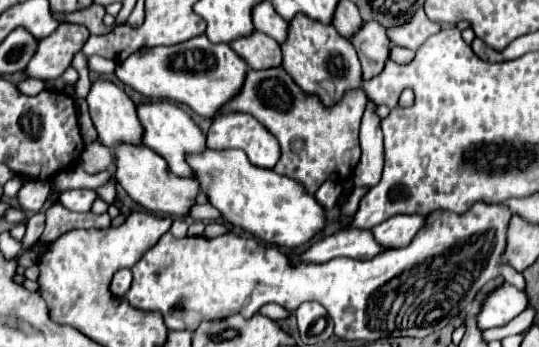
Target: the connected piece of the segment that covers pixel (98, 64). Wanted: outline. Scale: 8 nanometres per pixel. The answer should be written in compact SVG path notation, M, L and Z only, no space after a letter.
M91 56L87 59L88 69L102 73L110 74L113 73L116 67L114 60L109 60L100 56Z

